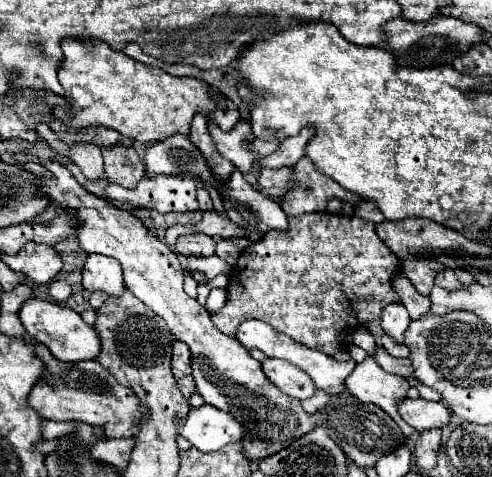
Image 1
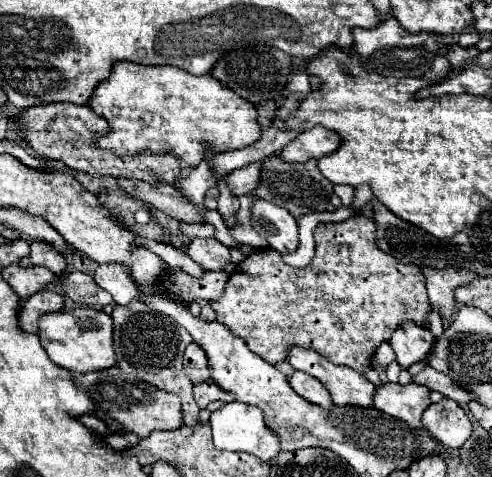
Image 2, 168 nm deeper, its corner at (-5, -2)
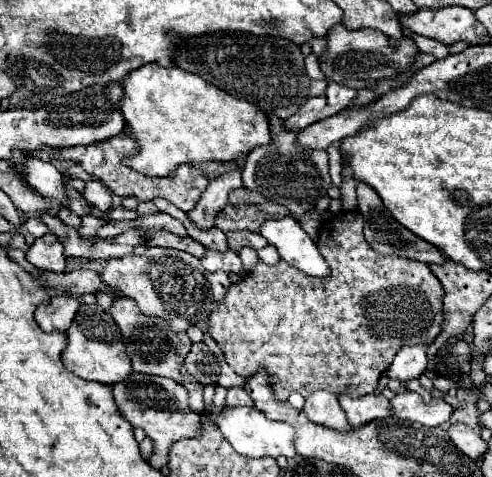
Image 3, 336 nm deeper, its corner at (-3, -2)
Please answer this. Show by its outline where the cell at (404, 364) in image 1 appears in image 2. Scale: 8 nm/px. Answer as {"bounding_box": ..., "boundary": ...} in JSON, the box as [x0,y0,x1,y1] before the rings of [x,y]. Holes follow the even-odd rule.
{"bounding_box":[412,366,472,404],"boundary":[[[424,366],[422,372],[412,376],[412,382],[422,384],[428,390],[436,390],[442,396],[456,400],[458,404],[466,404],[472,400],[472,396],[468,396],[468,392],[464,392],[464,388],[456,388],[456,384],[452,384],[452,380],[448,380],[448,376],[436,372],[432,366]]]}

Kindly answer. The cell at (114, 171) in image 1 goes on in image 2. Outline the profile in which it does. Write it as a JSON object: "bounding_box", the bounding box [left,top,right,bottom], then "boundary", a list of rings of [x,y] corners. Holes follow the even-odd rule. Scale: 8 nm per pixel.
{"bounding_box":[116,176,204,224],"boundary":[[[124,176],[116,178],[116,182],[126,194],[130,194],[136,200],[148,202],[152,208],[162,210],[166,216],[172,216],[172,218],[188,222],[188,224],[204,222],[200,218],[198,210],[190,202],[186,202],[170,184],[164,184],[164,182],[150,184],[144,180],[132,180],[132,178],[124,178]]]}

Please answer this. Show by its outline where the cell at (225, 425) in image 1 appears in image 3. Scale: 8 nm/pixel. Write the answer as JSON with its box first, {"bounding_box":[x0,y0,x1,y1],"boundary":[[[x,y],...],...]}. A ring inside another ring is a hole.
{"bounding_box":[214,408,296,458],"boundary":[[[226,408],[220,414],[214,414],[216,426],[220,428],[220,432],[226,436],[226,440],[230,440],[232,448],[244,456],[250,458],[278,458],[278,456],[286,456],[292,458],[296,456],[296,448],[294,448],[294,440],[296,440],[296,432],[290,424],[284,422],[272,422],[268,420],[260,410],[256,408]]]}

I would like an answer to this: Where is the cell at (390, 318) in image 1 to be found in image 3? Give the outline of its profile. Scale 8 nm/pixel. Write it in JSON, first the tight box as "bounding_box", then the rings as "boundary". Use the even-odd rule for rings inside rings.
{"bounding_box":[388,344,426,382],"boundary":[[[416,344],[416,346],[406,346],[400,348],[396,354],[394,362],[388,368],[388,378],[408,382],[414,378],[420,378],[426,370],[426,344]]]}

